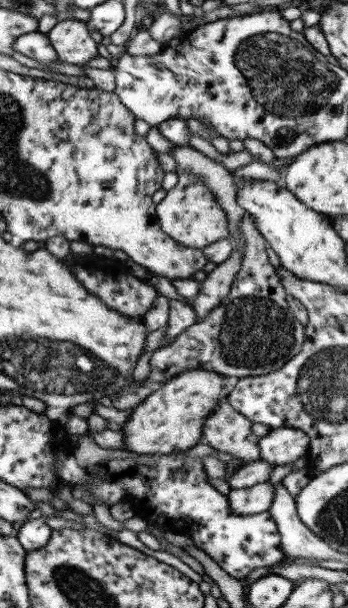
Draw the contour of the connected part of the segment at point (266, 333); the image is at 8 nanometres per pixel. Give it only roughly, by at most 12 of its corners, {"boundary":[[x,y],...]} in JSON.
{"boundary":[[249,214],[229,295],[153,351],[136,386],[268,375],[302,351]]}

